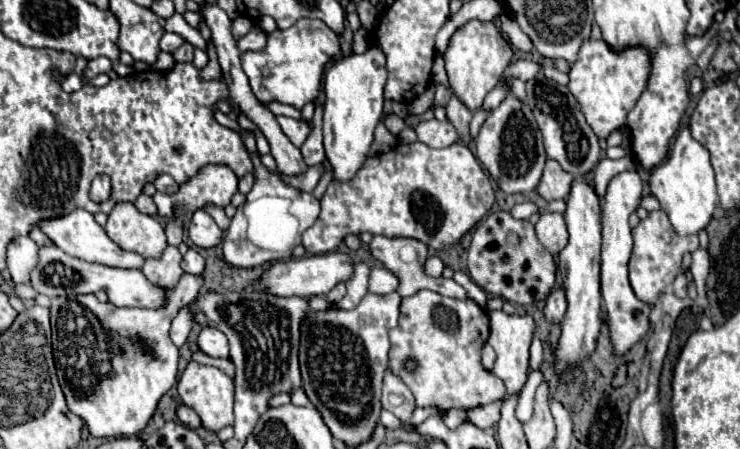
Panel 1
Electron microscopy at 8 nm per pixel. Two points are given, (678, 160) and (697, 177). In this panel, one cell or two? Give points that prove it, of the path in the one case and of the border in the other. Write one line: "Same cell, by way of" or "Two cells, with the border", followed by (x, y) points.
Same cell, by way of (678, 170)

